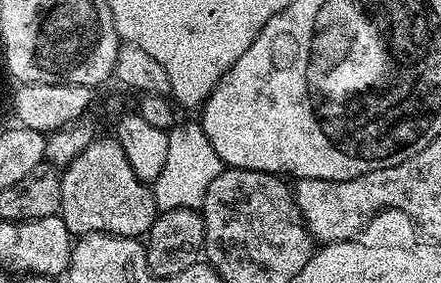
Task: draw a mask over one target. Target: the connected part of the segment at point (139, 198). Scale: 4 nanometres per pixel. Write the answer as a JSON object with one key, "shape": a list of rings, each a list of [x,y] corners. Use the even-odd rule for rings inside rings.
{"shape":[[[96,137],[62,172],[59,214],[75,237],[143,237],[155,223],[155,192],[137,177],[137,173],[133,173],[133,165],[129,165],[129,157],[125,157],[125,149],[121,149],[118,139]]]}

